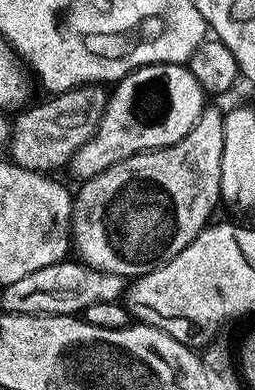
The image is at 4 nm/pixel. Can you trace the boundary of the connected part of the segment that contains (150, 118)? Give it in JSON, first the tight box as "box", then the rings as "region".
{"box":[71,62,206,180],"region":[[[156,62],[141,66],[112,87],[95,136],[73,154],[71,167],[86,180],[146,150],[162,150],[179,144],[195,128],[206,105],[206,92],[199,80],[191,76],[188,65]]]}

